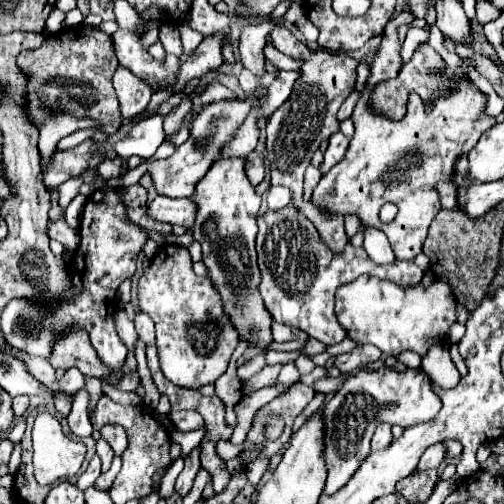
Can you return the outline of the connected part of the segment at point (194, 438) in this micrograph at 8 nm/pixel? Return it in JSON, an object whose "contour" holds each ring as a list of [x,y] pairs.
{"contour":[[[204,428],[189,431],[186,433],[182,433],[180,431],[175,430],[174,432],[171,433],[170,438],[174,442],[177,442],[178,444],[181,445],[182,449],[181,454],[183,458],[185,458],[193,448],[195,448],[201,443],[204,434],[205,434]]]}

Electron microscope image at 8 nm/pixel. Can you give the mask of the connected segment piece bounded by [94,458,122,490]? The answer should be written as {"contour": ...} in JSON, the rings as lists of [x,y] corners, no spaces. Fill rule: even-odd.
{"contour":[[[114,458],[112,460],[112,466],[110,466],[110,470],[106,472],[106,474],[102,474],[98,480],[96,480],[96,488],[98,490],[110,490],[110,486],[112,486],[112,482],[114,482],[114,478],[116,478],[116,474],[120,472],[120,466],[122,466],[122,460],[120,458]]]}

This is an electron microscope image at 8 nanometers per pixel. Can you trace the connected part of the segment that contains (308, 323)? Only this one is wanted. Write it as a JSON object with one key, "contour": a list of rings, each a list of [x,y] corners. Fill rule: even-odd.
{"contour":[[[292,204],[260,216],[258,228],[256,250],[262,272],[260,292],[270,314],[276,322],[300,328],[310,338],[326,346],[340,344],[346,338],[346,330],[338,324],[334,312],[334,296],[340,288],[340,282],[352,282],[358,276],[368,274],[382,280],[392,280],[400,286],[414,286],[424,276],[424,272],[412,260],[396,260],[392,266],[376,266],[364,248],[354,248],[352,244],[348,244],[342,254],[332,254],[320,240],[312,222]]]}

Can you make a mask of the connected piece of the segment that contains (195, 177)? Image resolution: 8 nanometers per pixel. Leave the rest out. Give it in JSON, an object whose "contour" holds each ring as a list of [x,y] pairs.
{"contour":[[[222,100],[206,106],[200,112],[200,116],[194,120],[190,138],[182,146],[178,146],[170,158],[148,162],[148,172],[152,176],[156,192],[168,198],[188,198],[196,190],[196,182],[200,182],[200,178],[204,178],[204,174],[208,172],[208,166],[212,166],[214,156],[240,128],[248,112],[250,112],[250,106],[238,100]]]}

